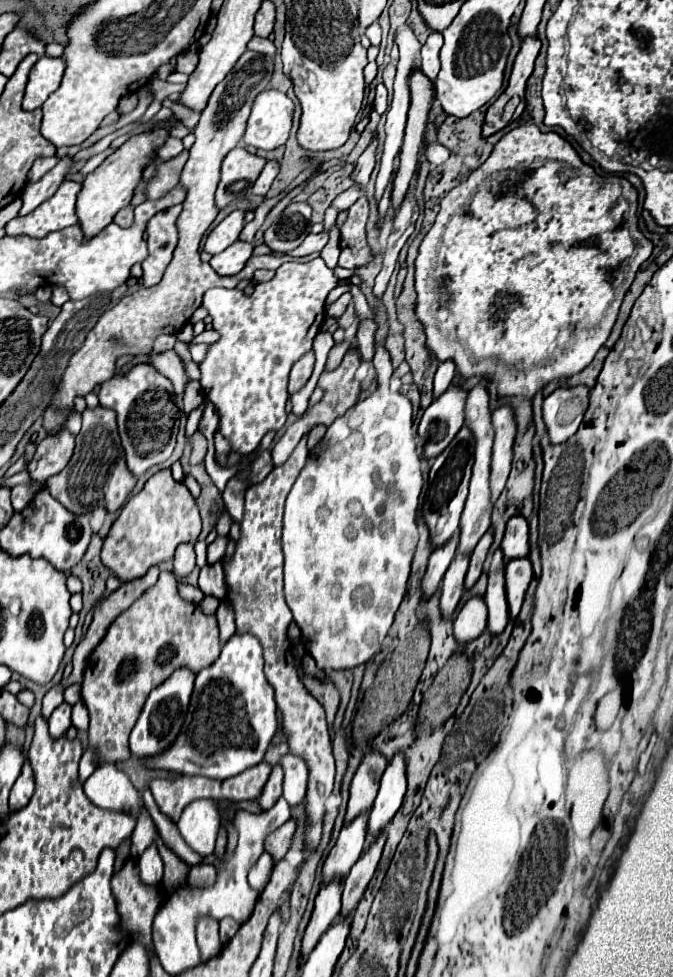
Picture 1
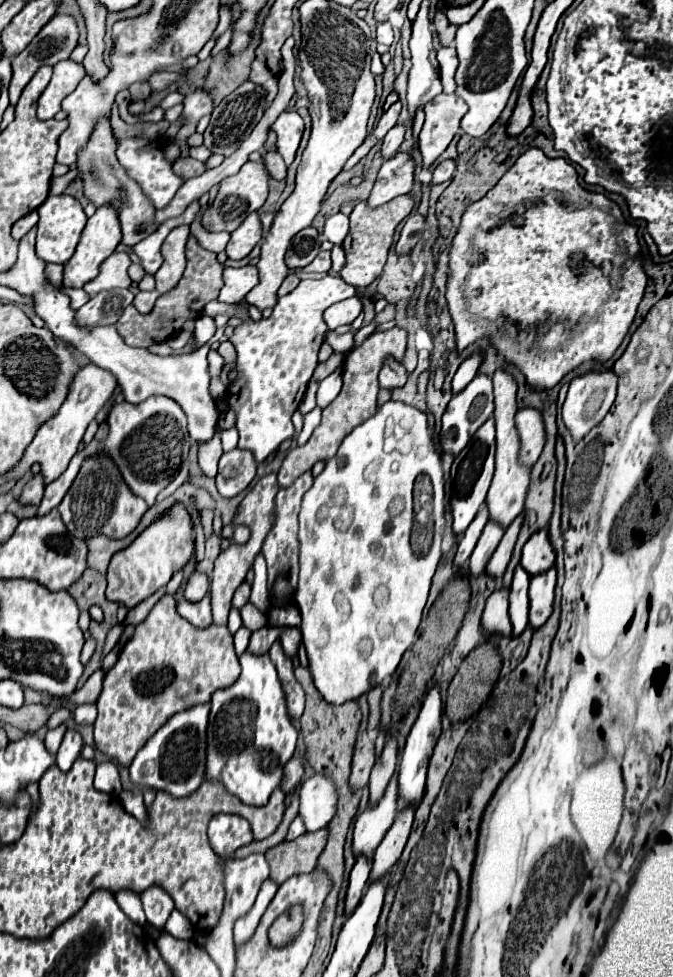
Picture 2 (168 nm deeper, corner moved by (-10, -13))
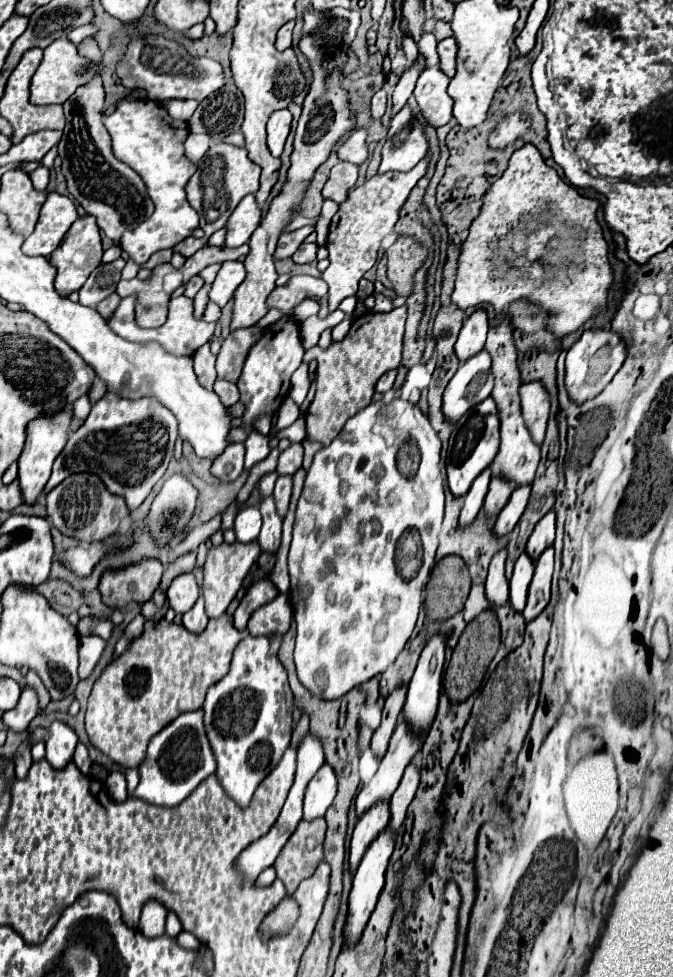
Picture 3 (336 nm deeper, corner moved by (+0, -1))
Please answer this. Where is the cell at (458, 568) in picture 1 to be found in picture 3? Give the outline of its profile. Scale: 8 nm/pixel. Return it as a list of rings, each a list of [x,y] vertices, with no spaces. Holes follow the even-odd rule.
[[[492,479],[488,495],[484,499],[482,515],[488,515],[488,519],[498,517],[502,507],[508,503],[508,497],[510,497],[512,491],[514,491],[514,483],[508,483],[508,481],[502,481],[502,479]]]

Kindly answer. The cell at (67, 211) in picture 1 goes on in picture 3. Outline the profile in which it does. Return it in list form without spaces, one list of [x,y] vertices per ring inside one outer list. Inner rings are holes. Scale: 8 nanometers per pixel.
[[[48,191],[46,201],[40,209],[40,219],[34,233],[24,241],[22,251],[26,255],[50,257],[50,253],[60,245],[70,225],[76,221],[78,211],[70,197],[56,191]]]

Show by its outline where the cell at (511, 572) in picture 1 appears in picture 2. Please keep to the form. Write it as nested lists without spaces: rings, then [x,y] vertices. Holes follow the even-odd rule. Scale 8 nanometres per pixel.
[[[556,569],[532,577],[530,581],[530,627],[542,627],[552,615],[554,605],[554,587],[556,587]]]

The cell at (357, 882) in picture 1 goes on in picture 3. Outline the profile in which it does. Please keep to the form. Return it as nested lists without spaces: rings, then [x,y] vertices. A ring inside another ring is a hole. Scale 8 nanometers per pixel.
[[[410,763],[410,765],[406,767],[406,771],[404,771],[404,777],[402,777],[398,789],[394,791],[394,795],[392,795],[392,799],[390,799],[392,819],[388,821],[386,831],[396,833],[396,831],[402,827],[404,817],[406,817],[406,809],[408,809],[410,801],[414,799],[414,793],[416,793],[416,789],[418,789],[418,783],[420,783],[420,769],[418,769],[414,763]]]

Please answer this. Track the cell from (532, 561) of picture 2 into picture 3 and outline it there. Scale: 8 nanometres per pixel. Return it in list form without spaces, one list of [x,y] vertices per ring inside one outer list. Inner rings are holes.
[[[550,511],[548,515],[544,515],[544,519],[540,519],[540,523],[536,523],[528,543],[526,543],[526,553],[532,555],[532,559],[536,561],[540,557],[540,553],[550,547],[554,543],[554,529],[556,529],[556,515],[554,511]]]

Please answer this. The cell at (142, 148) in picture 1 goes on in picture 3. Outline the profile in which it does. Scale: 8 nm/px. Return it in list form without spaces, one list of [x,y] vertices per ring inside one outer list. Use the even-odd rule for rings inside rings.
[[[90,215],[78,217],[76,223],[68,229],[68,235],[60,243],[60,247],[50,255],[50,263],[58,269],[56,275],[56,291],[62,295],[70,295],[72,291],[78,291],[92,269],[96,269],[102,261],[102,243],[100,243],[100,227],[96,227],[96,221]]]

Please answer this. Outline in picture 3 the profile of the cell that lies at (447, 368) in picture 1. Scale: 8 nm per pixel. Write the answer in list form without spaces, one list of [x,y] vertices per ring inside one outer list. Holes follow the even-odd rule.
[[[476,311],[464,323],[460,337],[454,345],[454,351],[456,351],[456,357],[460,359],[460,363],[464,363],[472,355],[476,355],[480,349],[484,349],[486,333],[488,333],[488,317],[484,311]]]

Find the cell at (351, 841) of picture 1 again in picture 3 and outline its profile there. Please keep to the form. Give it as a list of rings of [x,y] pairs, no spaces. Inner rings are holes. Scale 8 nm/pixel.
[[[400,715],[398,725],[394,729],[394,735],[390,739],[390,747],[376,771],[376,775],[364,783],[364,787],[360,789],[360,793],[356,795],[356,815],[360,817],[364,811],[368,811],[368,807],[372,807],[372,803],[380,803],[384,799],[390,799],[392,793],[396,791],[404,769],[408,767],[408,763],[412,761],[412,757],[420,751],[424,739],[416,739],[404,717]]]

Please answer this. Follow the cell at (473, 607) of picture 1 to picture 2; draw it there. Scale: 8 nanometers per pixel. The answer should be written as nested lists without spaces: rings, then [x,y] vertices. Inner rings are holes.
[[[496,589],[488,601],[486,601],[486,609],[484,609],[484,617],[482,617],[482,629],[492,633],[492,635],[510,635],[512,633],[512,623],[510,623],[510,615],[508,615],[508,589]]]

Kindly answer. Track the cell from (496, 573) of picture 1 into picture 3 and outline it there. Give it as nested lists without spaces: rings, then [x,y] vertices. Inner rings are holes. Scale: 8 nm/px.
[[[522,553],[514,565],[510,579],[510,605],[514,611],[522,611],[526,605],[526,593],[532,573],[534,573],[534,561],[526,553]]]

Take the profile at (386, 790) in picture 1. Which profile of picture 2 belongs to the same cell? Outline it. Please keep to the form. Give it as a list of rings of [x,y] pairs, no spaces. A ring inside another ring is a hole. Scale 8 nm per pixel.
[[[434,685],[428,693],[426,699],[422,703],[420,715],[414,721],[408,737],[406,737],[406,747],[402,753],[402,763],[400,763],[400,775],[398,775],[398,783],[400,783],[400,807],[402,803],[418,803],[418,799],[424,793],[424,785],[426,785],[426,771],[428,771],[428,763],[430,763],[430,755],[434,751],[434,745],[440,737],[442,731],[442,695],[440,695],[440,687]]]

